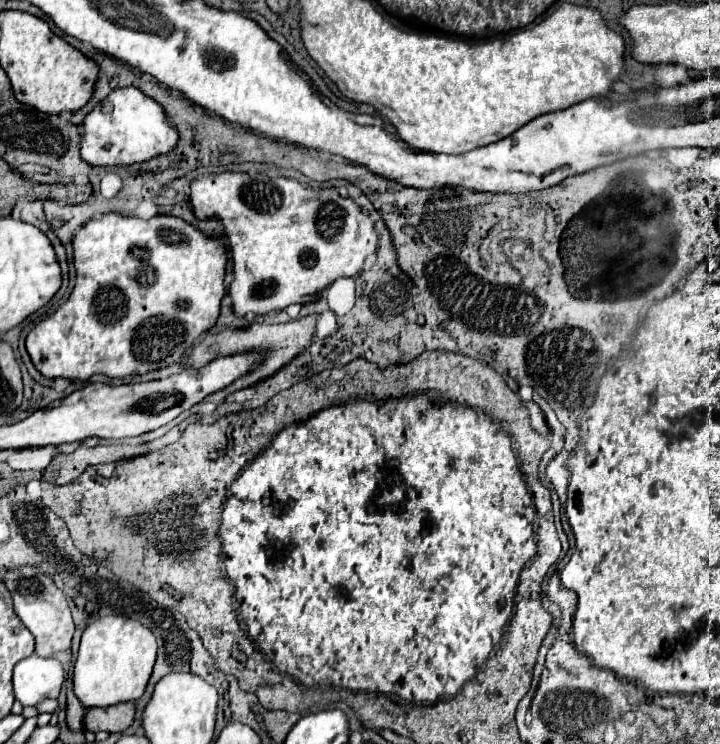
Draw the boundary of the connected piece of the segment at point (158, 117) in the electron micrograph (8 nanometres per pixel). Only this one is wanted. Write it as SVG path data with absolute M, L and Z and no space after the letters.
M116 88L82 122L80 156L92 166L122 166L144 162L170 152L178 142L178 132L166 122L158 102L144 96L138 88Z

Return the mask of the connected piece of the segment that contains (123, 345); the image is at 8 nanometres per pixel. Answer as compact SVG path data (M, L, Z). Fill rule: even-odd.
M104 214L100 218L92 218L74 238L72 238L72 248L74 248L74 268L76 268L76 284L74 290L70 294L70 298L46 320L38 322L28 338L26 338L26 350L32 358L32 364L36 366L36 370L46 376L46 378L68 378L68 380L80 380L86 382L92 374L104 374L108 378L126 378L126 376L134 376L134 374L146 374L164 366L170 366L174 362L180 362L180 358L184 354L190 352L190 346L194 344L194 340L208 332L214 324L216 318L220 314L220 300L224 296L224 272L226 272L226 254L224 254L224 246L220 242L216 242L214 238L202 234L200 230L196 230L192 224L184 222L182 218L176 216L154 216L150 220L144 218L136 218L136 216L122 216L122 214Z

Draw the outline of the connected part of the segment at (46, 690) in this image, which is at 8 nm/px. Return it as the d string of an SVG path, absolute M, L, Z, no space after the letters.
M38 654L20 660L14 668L14 696L22 706L36 706L42 700L58 698L64 684L64 668L56 658L40 658Z

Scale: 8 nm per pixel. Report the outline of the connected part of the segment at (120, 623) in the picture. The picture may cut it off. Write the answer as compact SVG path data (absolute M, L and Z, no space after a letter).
M122 616L98 618L82 634L78 660L74 666L74 694L86 708L102 708L138 700L152 676L156 654L156 636L142 622Z

